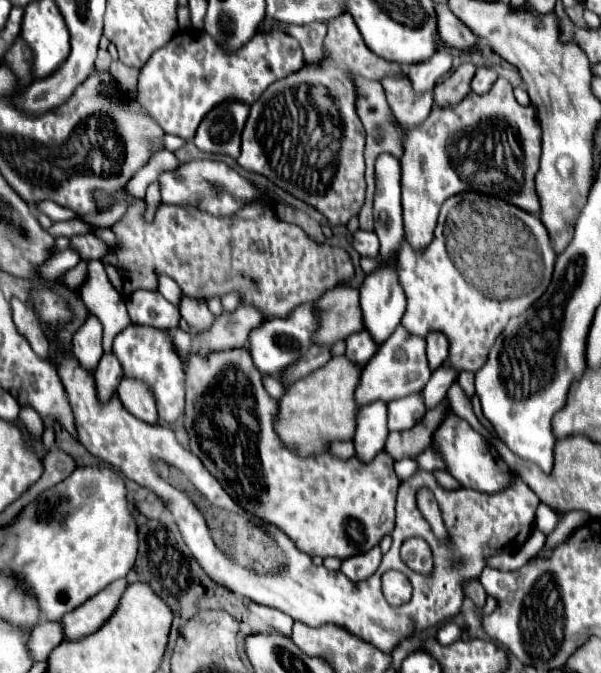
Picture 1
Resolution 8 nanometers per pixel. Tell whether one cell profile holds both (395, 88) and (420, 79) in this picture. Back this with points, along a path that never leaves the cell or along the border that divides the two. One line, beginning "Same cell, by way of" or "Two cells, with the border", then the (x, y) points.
Two cells, with the border (406, 76), (408, 76), (411, 87), (414, 89), (414, 92), (418, 96), (421, 96), (425, 93), (433, 92)

